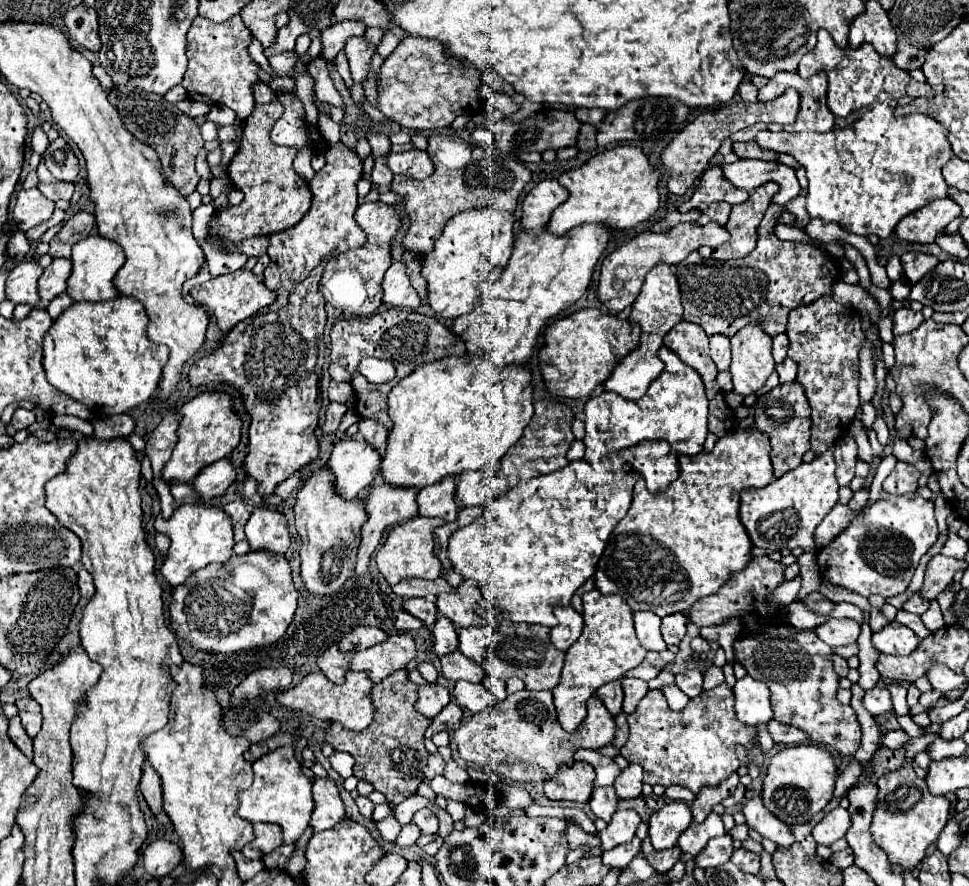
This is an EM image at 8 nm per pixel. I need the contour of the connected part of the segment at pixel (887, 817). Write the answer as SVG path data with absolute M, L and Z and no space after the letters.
M909 763L893 773L883 775L877 785L879 797L871 825L873 841L887 853L891 863L901 863L905 869L913 869L925 857L925 849L943 831L949 813L949 801L945 797L931 795L927 791L927 783L915 775Z

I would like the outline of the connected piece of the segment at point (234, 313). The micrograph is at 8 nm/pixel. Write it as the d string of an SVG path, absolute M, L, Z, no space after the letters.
M241 269L241 271L231 273L231 275L213 277L207 283L193 287L191 295L195 297L197 305L201 305L203 309L207 309L215 315L223 333L227 333L239 321L251 317L253 313L257 313L259 309L263 309L265 305L271 305L275 301L275 293L269 287L265 287L265 283L253 271L247 271L247 269Z

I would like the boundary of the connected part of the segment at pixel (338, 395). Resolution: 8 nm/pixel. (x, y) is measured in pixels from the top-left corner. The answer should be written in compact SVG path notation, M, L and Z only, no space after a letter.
M331 381L329 385L329 399L331 401L339 401L339 403L347 403L347 399L353 395L353 387L349 383L339 383L339 381Z

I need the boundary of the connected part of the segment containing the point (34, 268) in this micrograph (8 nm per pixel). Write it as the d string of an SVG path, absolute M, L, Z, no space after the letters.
M21 261L7 279L5 295L13 303L29 303L39 305L37 295L37 279L41 277L43 269L33 261Z

